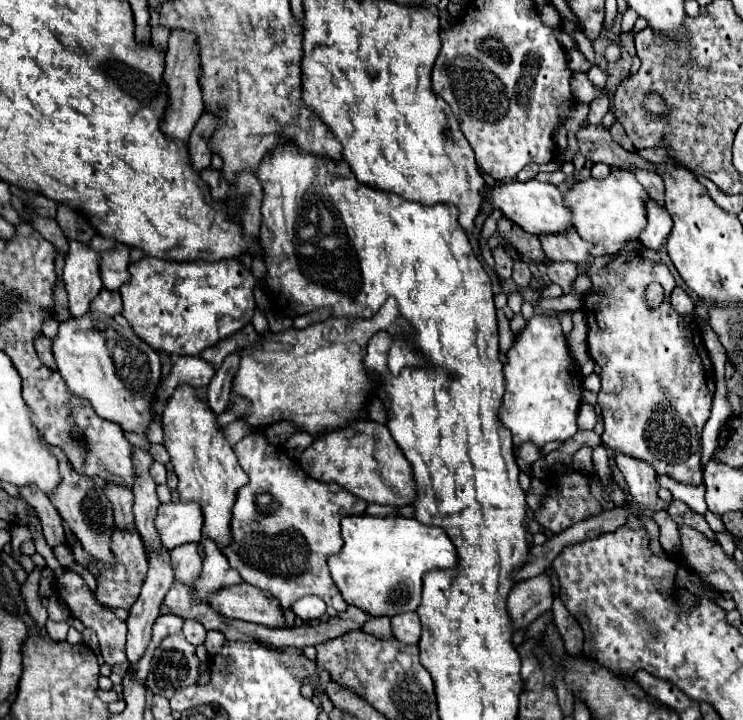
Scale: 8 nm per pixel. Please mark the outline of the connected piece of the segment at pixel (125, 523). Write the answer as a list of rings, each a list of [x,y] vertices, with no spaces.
[[[107,484],[105,494],[113,504],[113,514],[115,514],[117,528],[121,528],[121,530],[135,528],[135,524],[133,524],[135,518],[133,518],[133,492],[131,492],[131,488]]]

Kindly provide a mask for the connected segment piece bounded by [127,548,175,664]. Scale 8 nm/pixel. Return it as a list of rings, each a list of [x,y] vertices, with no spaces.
[[[167,548],[149,550],[147,556],[149,556],[149,572],[147,572],[143,590],[141,590],[137,602],[133,604],[133,608],[129,610],[129,618],[127,618],[127,626],[129,626],[129,634],[127,634],[127,658],[129,658],[131,664],[137,662],[143,656],[143,652],[145,652],[149,640],[151,640],[151,626],[153,626],[155,618],[159,616],[159,608],[161,608],[163,596],[167,594],[167,588],[171,588],[171,584],[175,582],[175,574],[173,574],[173,568],[171,568],[171,556],[169,556]]]

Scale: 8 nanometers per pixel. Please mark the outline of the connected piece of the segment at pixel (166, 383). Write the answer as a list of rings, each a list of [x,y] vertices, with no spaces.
[[[179,356],[169,376],[157,388],[159,402],[153,404],[153,412],[163,412],[163,404],[179,384],[189,384],[193,388],[207,388],[213,376],[215,376],[213,364],[203,360],[201,356]]]

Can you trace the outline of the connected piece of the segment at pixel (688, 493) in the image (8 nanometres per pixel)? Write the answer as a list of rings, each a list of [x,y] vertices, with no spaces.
[[[657,476],[659,480],[659,486],[661,488],[667,488],[675,500],[681,500],[685,502],[693,512],[697,514],[705,514],[705,488],[703,486],[687,486],[687,484],[679,484],[679,482],[673,482],[673,478],[669,476]]]

